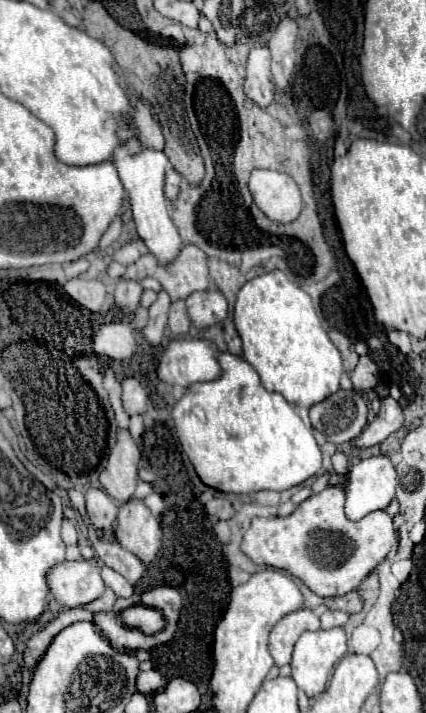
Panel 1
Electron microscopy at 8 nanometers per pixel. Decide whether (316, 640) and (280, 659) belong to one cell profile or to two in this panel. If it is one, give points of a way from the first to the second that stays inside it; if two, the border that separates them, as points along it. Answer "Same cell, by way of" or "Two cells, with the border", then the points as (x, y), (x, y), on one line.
Two cells, with the border (293, 653), (295, 643), (299, 640), (299, 637), (304, 632), (319, 631), (321, 627)

